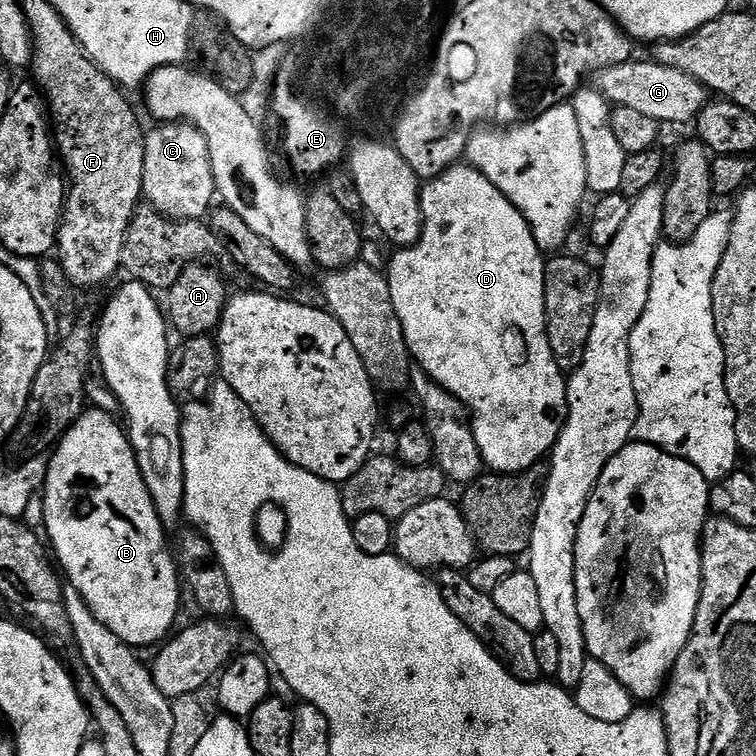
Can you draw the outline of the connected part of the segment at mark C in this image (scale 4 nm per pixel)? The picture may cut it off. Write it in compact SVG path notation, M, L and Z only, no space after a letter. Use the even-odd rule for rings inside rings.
M160 122L155 127L144 138L143 197L170 220L204 220L218 193L210 146L202 130L183 122Z

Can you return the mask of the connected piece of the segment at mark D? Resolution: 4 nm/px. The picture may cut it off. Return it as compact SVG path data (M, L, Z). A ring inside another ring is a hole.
M460 162L447 168L440 176L427 181L420 189L420 209L424 215L424 230L417 244L408 248L400 248L392 256L392 261L386 267L390 298L394 302L394 310L402 322L404 337L412 359L418 365L419 371L425 372L435 384L441 384L450 394L454 394L464 403L470 413L474 438L478 442L478 450L482 454L485 465L493 473L524 472L527 468L541 463L547 457L560 437L564 428L564 418L568 414L568 381L561 372L548 341L546 326L546 298L544 297L544 266L545 253L540 251L538 242L534 242L534 234L522 218L522 214L513 204L490 182L478 169Z

